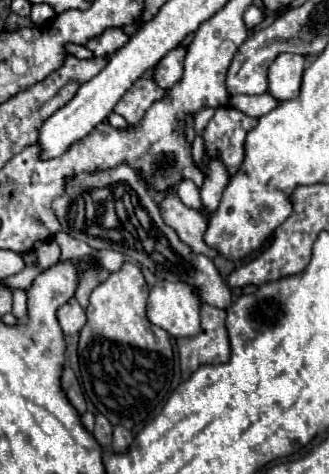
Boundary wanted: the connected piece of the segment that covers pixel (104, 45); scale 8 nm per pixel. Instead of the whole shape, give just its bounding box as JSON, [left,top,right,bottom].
[86,28,130,56]

